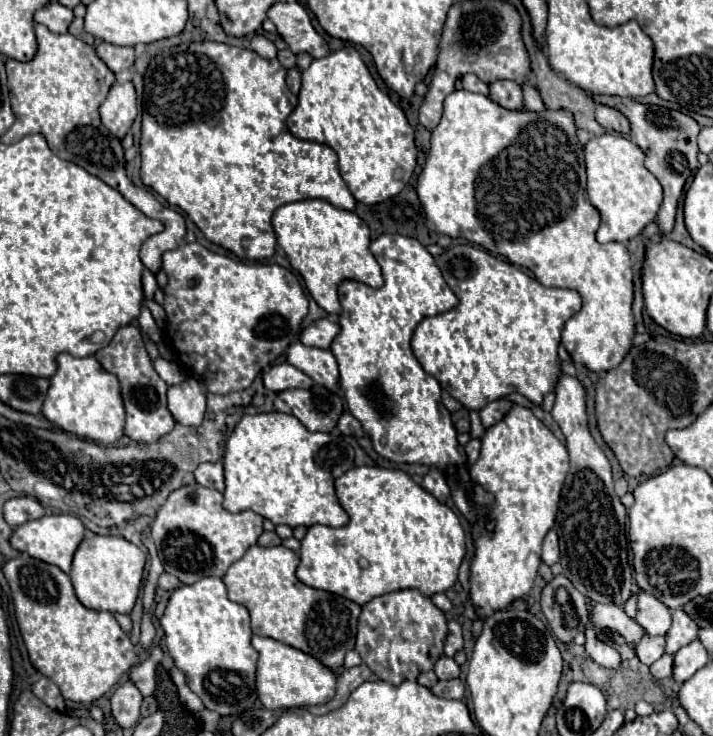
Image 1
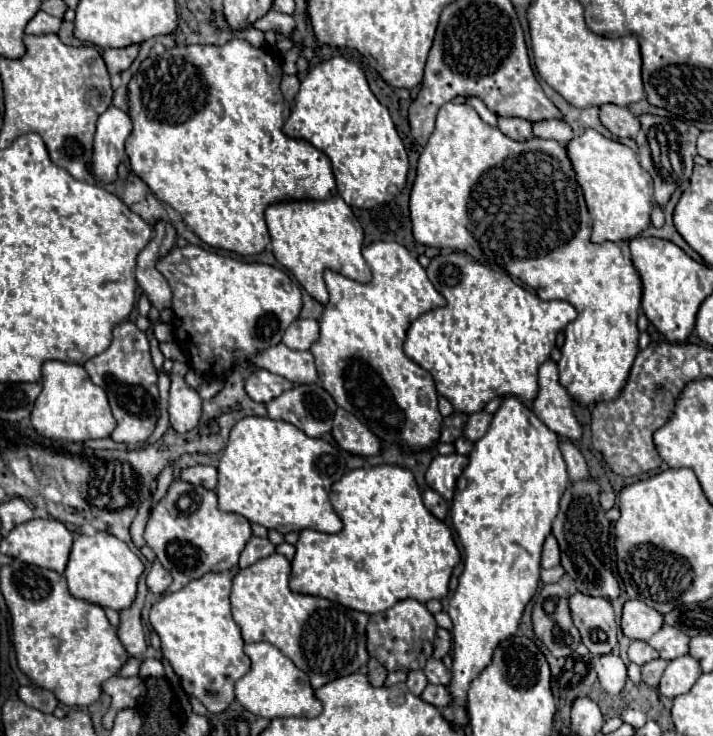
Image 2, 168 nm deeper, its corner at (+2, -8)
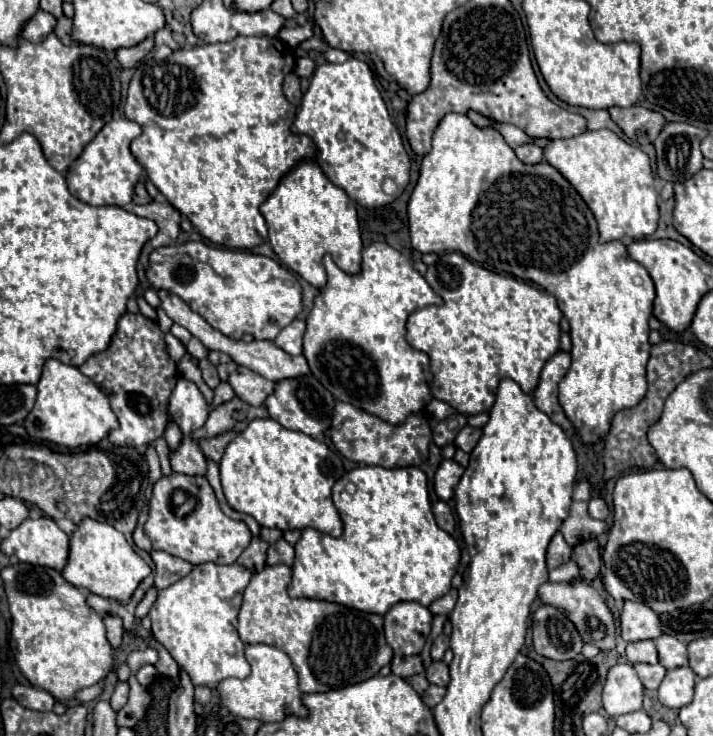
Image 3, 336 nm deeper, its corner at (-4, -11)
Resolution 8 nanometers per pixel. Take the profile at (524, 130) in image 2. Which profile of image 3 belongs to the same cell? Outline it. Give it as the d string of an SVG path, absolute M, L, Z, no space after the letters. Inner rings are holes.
M523 144L523 146L517 146L515 148L515 154L521 162L525 164L535 164L535 162L541 162L543 160L543 150L537 146L537 144Z

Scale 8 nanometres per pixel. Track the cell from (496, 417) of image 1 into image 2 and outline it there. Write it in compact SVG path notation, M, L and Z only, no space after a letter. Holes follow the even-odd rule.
M479 411L479 413L473 413L469 415L467 423L465 423L465 429L463 429L463 435L469 439L469 441L479 441L485 431L489 429L489 423L491 423L491 415L485 413L485 411Z

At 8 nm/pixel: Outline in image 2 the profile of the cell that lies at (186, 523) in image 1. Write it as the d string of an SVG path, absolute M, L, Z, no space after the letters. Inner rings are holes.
M179 479L169 485L165 497L153 507L143 537L173 575L169 591L177 591L207 571L225 571L237 565L237 559L251 537L251 525L243 515L219 511L215 491Z

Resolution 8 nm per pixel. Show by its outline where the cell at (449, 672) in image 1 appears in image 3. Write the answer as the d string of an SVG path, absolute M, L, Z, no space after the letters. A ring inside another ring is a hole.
M433 662L427 672L425 672L427 680L431 684L437 684L437 686L447 686L449 684L449 666L445 662Z

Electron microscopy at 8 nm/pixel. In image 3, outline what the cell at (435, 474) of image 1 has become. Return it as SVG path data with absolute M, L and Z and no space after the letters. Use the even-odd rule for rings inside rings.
M443 500L435 502L433 504L433 516L435 516L439 528L453 534L453 530L455 530L455 514L453 514L453 510L451 510L451 506L447 502L443 502Z

